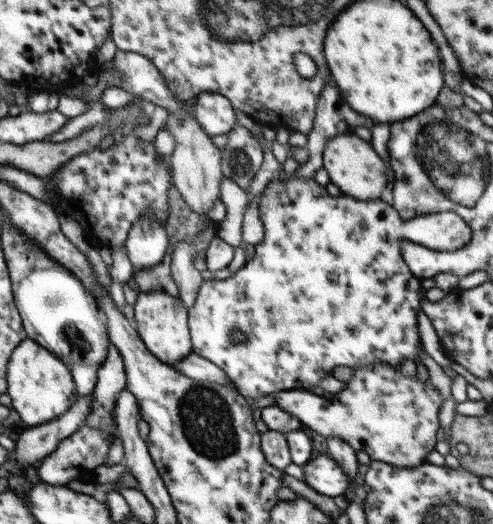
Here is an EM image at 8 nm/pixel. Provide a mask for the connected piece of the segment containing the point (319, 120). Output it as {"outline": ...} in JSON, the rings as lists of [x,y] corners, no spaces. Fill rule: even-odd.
{"outline":[[[331,75],[328,76],[325,86],[320,92],[320,97],[317,101],[312,131],[310,131],[310,133],[307,135],[308,143],[305,147],[309,151],[308,161],[300,164],[300,168],[298,168],[298,174],[292,174],[292,176],[302,179],[314,177],[316,171],[323,167],[323,151],[331,137],[334,137],[335,135],[351,133],[357,127],[372,128],[375,124],[376,123],[373,119],[368,119],[368,117],[365,115],[356,113],[356,111],[354,111],[354,109],[352,109],[352,107],[350,107],[350,105],[344,101],[344,99],[342,99],[334,78]]]}

